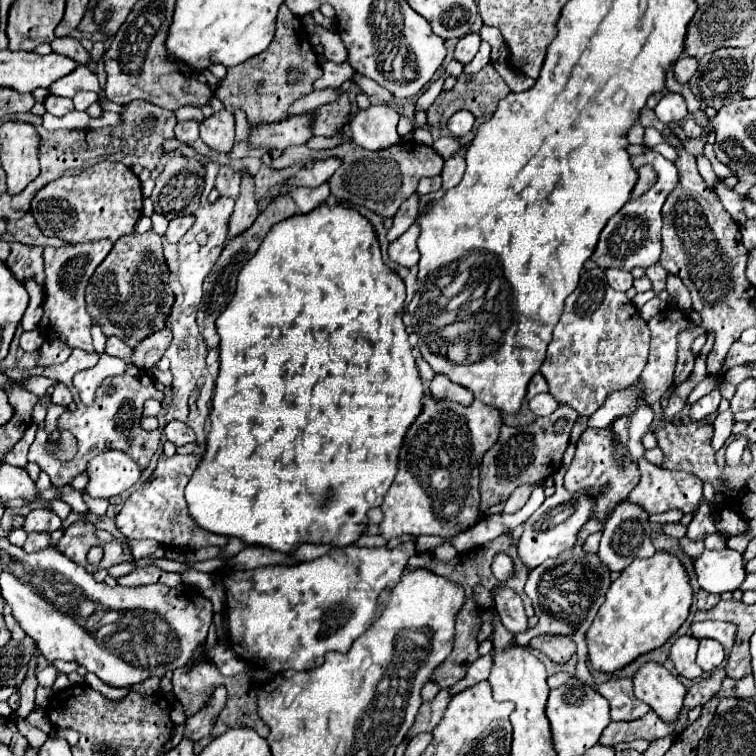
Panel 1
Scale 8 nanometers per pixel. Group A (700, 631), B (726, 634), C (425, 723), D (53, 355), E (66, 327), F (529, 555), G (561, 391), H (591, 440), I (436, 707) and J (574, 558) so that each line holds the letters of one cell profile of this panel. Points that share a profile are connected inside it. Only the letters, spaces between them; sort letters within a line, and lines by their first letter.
A B
C I
D
E
F
G
H
J

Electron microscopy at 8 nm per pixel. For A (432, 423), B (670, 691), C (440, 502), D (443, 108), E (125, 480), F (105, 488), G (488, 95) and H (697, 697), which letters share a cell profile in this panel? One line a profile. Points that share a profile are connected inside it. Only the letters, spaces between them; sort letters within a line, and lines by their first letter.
A C
B
D G
E F
H

